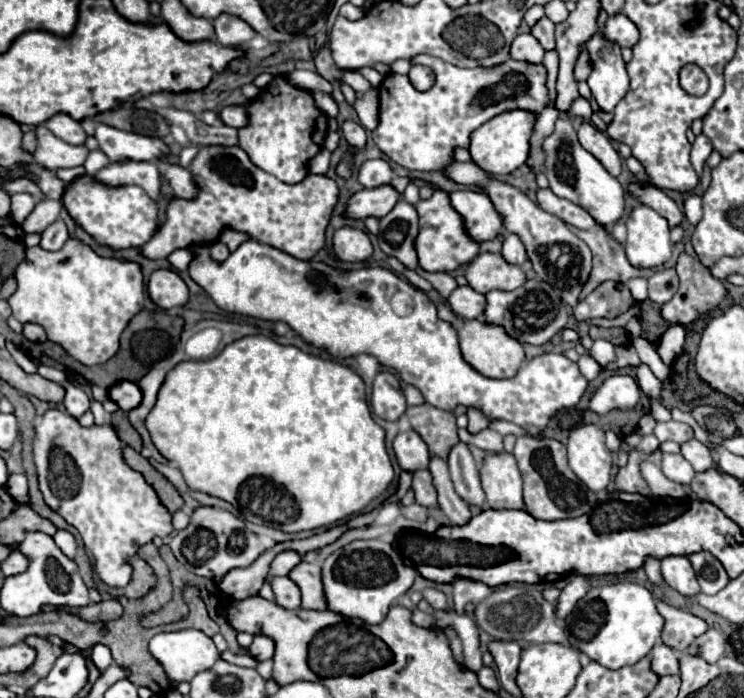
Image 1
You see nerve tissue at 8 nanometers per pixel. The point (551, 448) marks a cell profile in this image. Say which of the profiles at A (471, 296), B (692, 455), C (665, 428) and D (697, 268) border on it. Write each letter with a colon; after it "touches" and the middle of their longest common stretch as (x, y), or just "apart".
A: apart
B: apart
C: apart
D: apart

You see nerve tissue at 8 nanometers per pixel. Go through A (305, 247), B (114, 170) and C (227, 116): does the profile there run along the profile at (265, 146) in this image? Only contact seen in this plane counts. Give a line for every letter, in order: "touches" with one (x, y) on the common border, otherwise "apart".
A: touches (267, 171)
B: apart
C: touches (247, 116)

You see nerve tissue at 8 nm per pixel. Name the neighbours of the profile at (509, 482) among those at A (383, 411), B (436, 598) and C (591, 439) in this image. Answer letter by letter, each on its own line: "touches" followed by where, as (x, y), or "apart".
A: apart
B: apart
C: apart

